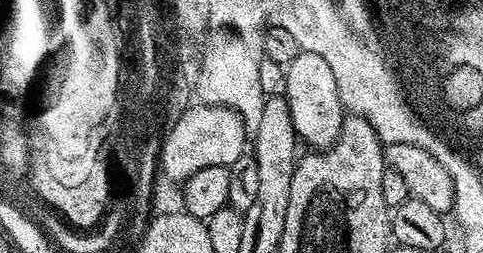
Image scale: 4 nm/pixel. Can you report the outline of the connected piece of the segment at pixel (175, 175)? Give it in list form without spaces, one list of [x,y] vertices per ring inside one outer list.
[[[191,104],[171,122],[166,131],[161,170],[176,184],[182,184],[189,176],[193,176],[193,172],[201,168],[231,166],[238,157],[245,154],[248,146],[249,135],[242,116],[236,110],[231,110],[227,106]]]

